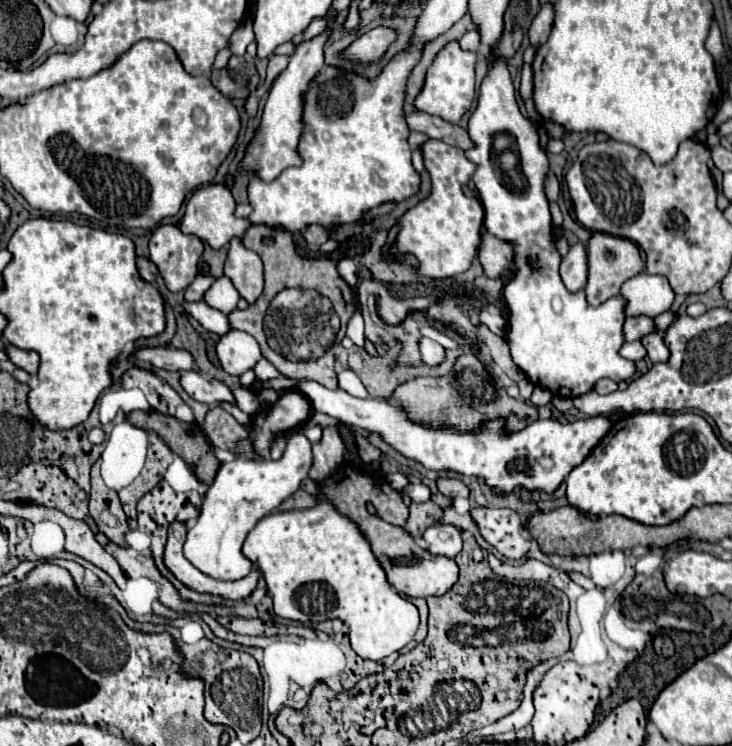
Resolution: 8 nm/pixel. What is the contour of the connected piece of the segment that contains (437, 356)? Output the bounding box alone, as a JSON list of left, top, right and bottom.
[421,338,445,366]

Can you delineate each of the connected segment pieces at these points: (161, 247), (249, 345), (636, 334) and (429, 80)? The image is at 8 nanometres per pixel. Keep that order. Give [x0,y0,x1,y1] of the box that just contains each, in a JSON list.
[[149,224,203,292],[217,330,261,376],[623,316,653,342],[415,40,477,124]]

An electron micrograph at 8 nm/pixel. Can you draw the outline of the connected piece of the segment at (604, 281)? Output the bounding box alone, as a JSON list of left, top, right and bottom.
[585,232,643,306]

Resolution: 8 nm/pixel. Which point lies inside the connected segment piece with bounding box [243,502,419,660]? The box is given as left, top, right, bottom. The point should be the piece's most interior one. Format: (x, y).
(318, 565)

